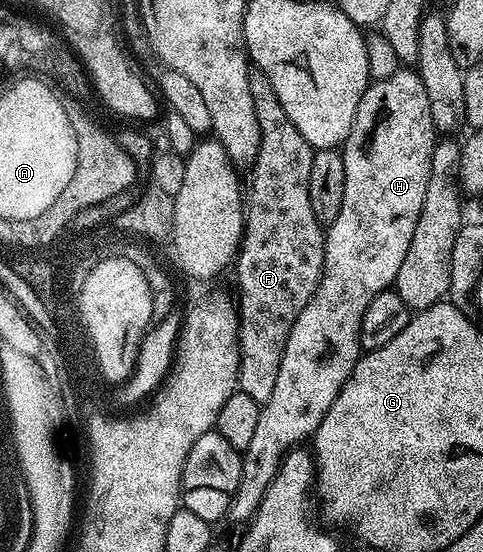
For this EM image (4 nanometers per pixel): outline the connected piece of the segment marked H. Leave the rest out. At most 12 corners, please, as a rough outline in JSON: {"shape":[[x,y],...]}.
{"shape":[[419,71],[372,80],[318,286],[242,450],[251,521],[362,355],[438,143]]}

